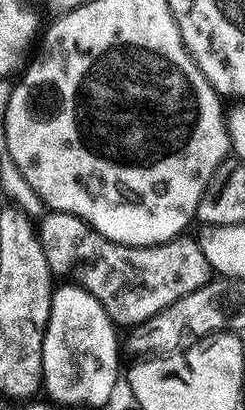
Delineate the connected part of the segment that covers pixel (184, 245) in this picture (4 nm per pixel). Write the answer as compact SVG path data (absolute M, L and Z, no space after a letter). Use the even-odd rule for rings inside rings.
M52 211L47 214L44 226L39 226L41 238L57 237L60 241L69 241L72 250L64 245L51 246L50 253L53 258L60 257L60 269L69 273L75 284L81 285L88 281L84 288L87 293L94 295L98 303L102 303L108 317L117 326L132 325L139 327L145 321L158 315L170 303L182 299L187 293L199 289L205 276L202 267L210 267L205 257L205 250L201 242L195 241L189 235L175 237L164 245L120 245L117 241L92 241L92 237L100 233L93 229L73 213ZM100 245L100 257L96 257L96 269L82 269L76 257L92 257L92 249Z

